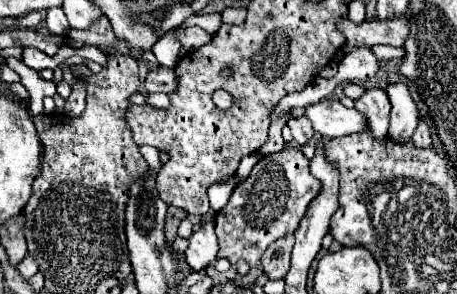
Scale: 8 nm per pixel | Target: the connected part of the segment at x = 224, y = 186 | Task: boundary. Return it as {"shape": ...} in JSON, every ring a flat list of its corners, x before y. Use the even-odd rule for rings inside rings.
{"shape":[[228,176,226,180,220,180,220,182,214,182,210,188,208,188,208,198,210,198,210,212,216,214,230,198,230,194,234,192,236,188,236,180,238,176]]}

